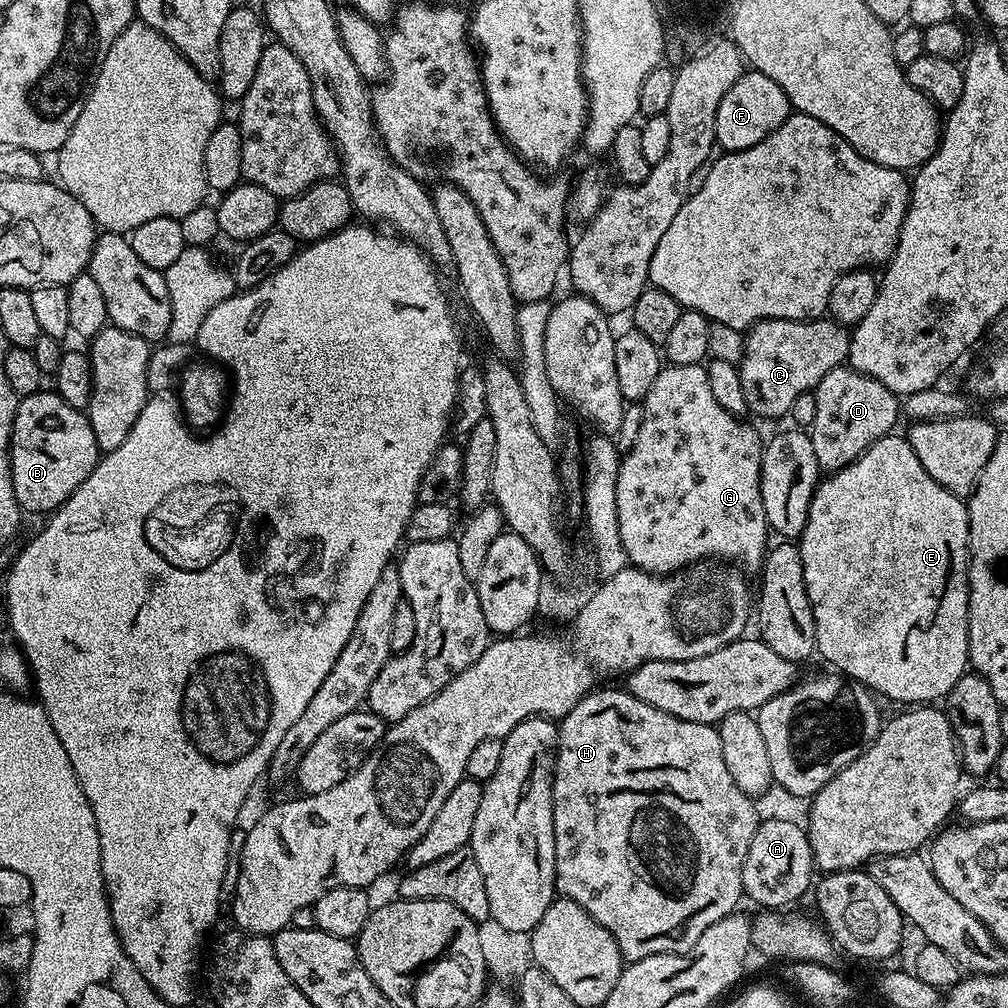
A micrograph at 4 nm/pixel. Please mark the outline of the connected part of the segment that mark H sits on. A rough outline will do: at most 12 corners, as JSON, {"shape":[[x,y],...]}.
{"shape":[[558,724],[556,890],[625,961],[737,911],[758,823],[713,725]]}

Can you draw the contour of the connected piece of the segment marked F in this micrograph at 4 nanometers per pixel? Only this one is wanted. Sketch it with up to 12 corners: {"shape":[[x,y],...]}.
{"shape":[[755,70],[718,102],[716,142],[746,150],[790,114],[782,86]]}

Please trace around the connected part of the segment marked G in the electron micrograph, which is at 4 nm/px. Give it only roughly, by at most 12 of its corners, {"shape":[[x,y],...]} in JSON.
{"shape":[[661,367],[618,470],[629,565],[770,547],[764,444]]}

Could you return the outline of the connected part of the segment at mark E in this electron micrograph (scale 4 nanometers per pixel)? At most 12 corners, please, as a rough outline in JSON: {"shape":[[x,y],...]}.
{"shape":[[903,435],[798,538],[816,652],[900,706],[969,671],[968,505]]}

